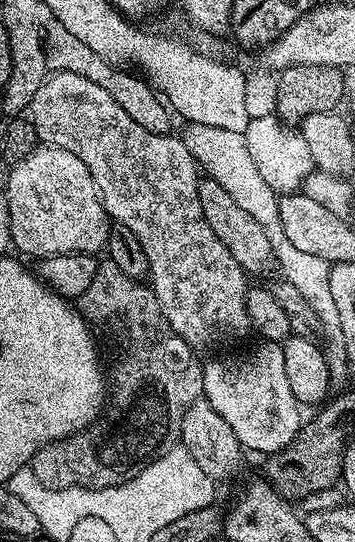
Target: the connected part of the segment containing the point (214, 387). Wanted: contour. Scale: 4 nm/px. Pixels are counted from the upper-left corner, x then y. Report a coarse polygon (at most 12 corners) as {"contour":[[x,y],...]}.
{"contour":[[281,344],[203,364],[203,398],[268,457],[302,426]]}

